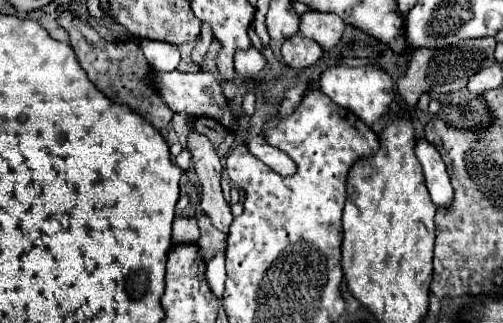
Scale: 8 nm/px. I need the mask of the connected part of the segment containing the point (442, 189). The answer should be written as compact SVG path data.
M421 137L415 143L415 155L423 167L425 185L431 193L433 203L435 205L449 205L453 199L453 187L449 183L445 163L441 161L441 155L437 153L437 149L425 137Z

